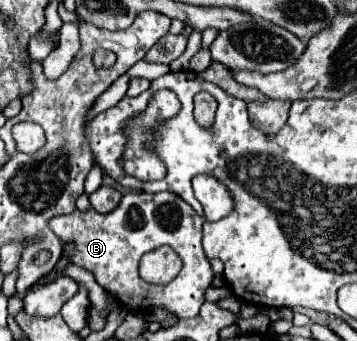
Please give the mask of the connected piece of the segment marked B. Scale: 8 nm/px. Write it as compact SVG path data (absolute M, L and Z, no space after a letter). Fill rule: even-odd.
M126 193L120 205L102 215L92 207L88 211L74 211L60 215L52 229L62 241L62 249L72 243L70 261L90 271L98 285L116 295L128 309L144 311L162 307L174 313L178 319L190 319L198 315L200 305L206 301L204 293L212 281L212 267L202 251L202 223L204 219L174 193ZM170 245L182 259L182 271L166 285L146 283L138 275L140 257L156 247Z

